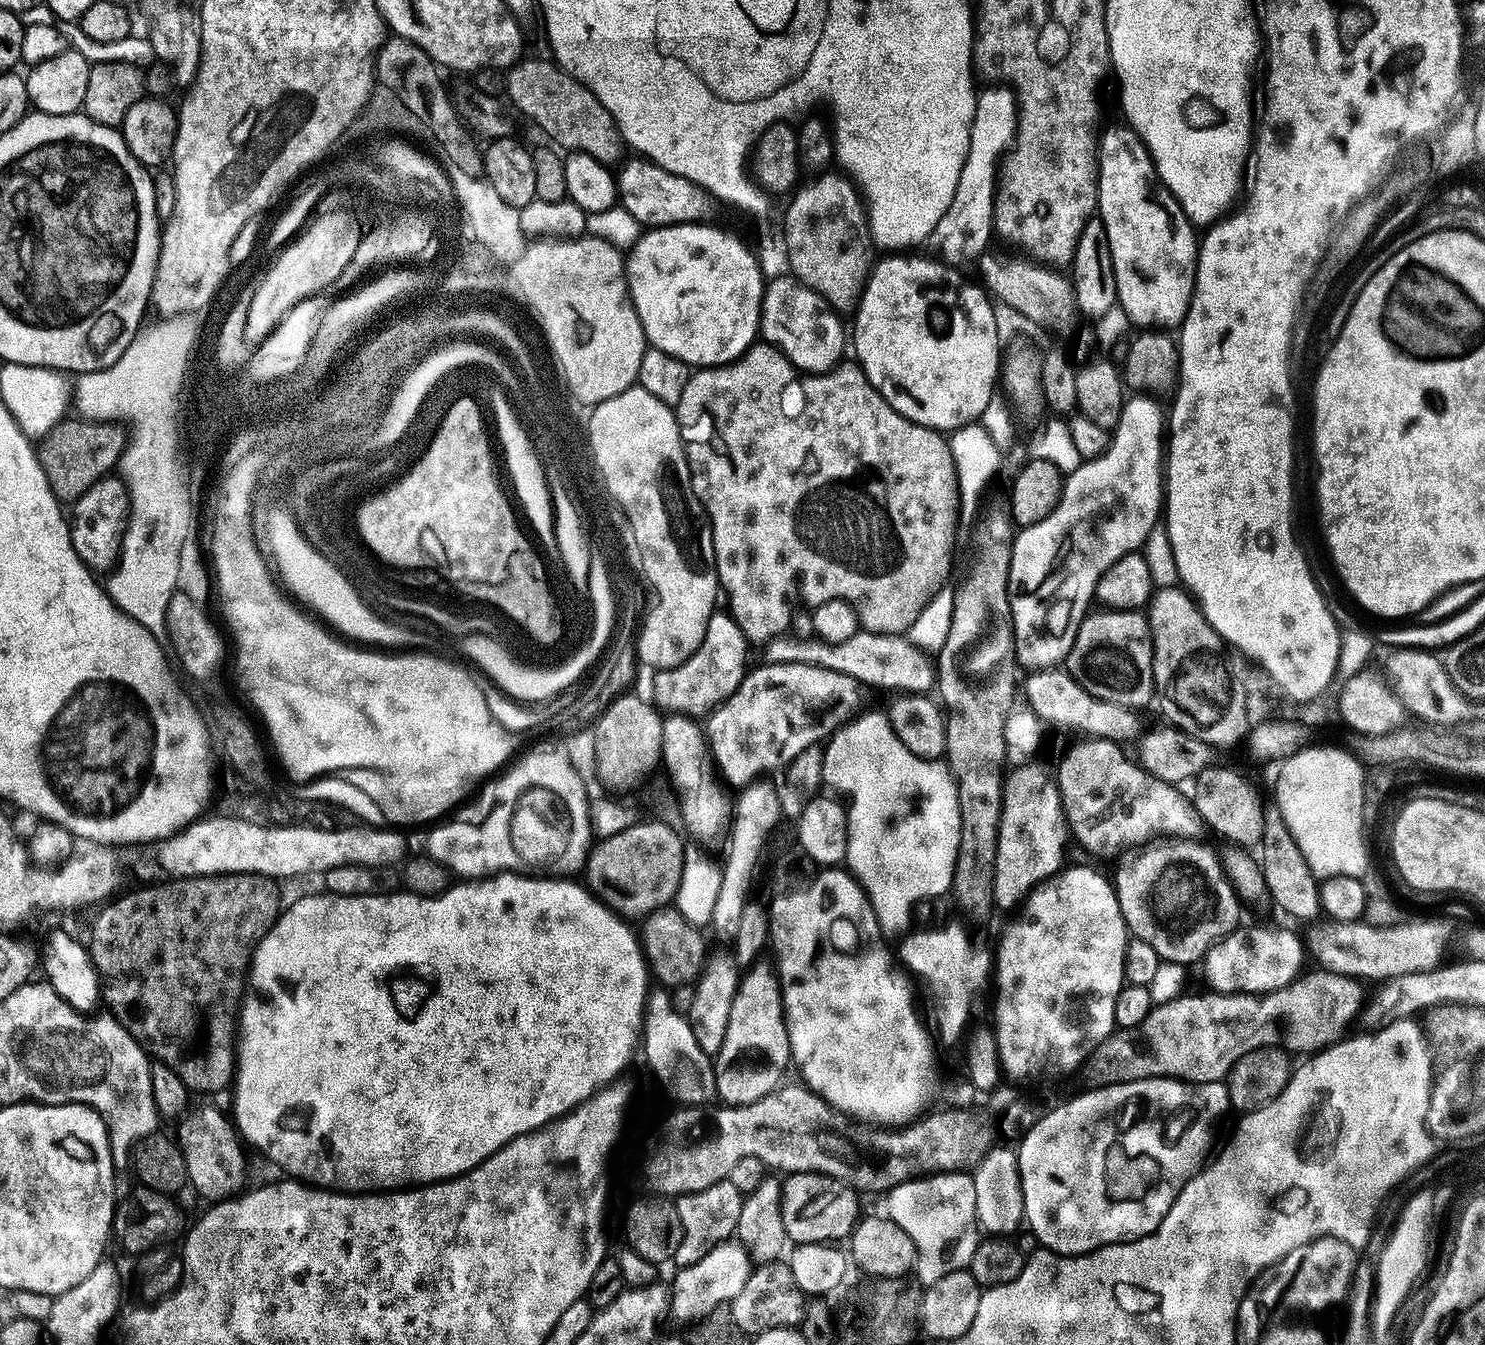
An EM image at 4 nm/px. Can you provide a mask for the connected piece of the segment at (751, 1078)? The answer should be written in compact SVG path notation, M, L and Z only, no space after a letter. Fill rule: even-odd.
M757 962L747 969L747 974L741 979L739 987L736 989L736 997L730 1006L730 1022L726 1022L726 1038L722 1038L722 1050L718 1050L718 1054L714 1057L715 1074L716 1074L716 1095L725 1105L735 1106L737 1104L753 1104L761 1100L763 1096L769 1096L781 1087L782 1081L785 1079L784 1071L790 1068L792 1064L792 1055L790 1054L790 1038L786 1034L786 1022L784 1021L784 1003L780 994L780 986L776 978L775 967L771 963Z

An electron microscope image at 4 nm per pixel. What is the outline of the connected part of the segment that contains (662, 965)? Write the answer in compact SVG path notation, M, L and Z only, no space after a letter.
M674 906L659 908L646 917L639 925L640 947L644 949L644 958L648 962L648 971L666 988L687 985L703 971L704 961L708 954L703 931L688 922Z

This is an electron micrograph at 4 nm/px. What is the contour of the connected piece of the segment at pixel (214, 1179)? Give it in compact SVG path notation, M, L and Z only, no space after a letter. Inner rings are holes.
M204 1104L201 1108L192 1106L179 1117L176 1126L174 1136L184 1152L188 1179L194 1188L196 1186L202 1195L209 1196L209 1201L212 1202L226 1200L245 1191L249 1183L248 1160L244 1157L245 1145L238 1135L235 1123L229 1117L227 1120L212 1104Z

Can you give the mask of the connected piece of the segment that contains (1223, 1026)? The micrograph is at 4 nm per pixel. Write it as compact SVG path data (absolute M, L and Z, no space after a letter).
M1323 970L1305 971L1296 977L1293 984L1288 984L1285 988L1279 988L1273 992L1213 992L1205 991L1205 996L1188 996L1181 994L1175 1000L1158 1004L1152 1007L1150 1014L1146 1014L1146 1018L1142 1018L1142 1022L1136 1028L1127 1030L1117 1030L1112 1035L1107 1036L1097 1048L1092 1052L1086 1061L1086 1069L1088 1068L1088 1076L1092 1079L1091 1083L1096 1086L1105 1084L1125 1084L1126 1082L1134 1082L1135 1080L1145 1080L1146 1078L1158 1078L1159 1076L1170 1076L1174 1080L1184 1080L1187 1084L1209 1084L1215 1080L1223 1081L1228 1075L1228 1071L1234 1066L1234 1062L1238 1062L1238 1058L1242 1058L1242 1054L1250 1054L1250 1050L1258 1050L1259 1048L1278 1048L1281 1047L1289 1054L1295 1052L1308 1052L1304 1054L1315 1054L1329 1048L1330 1045L1337 1043L1345 1035L1344 1032L1348 1028L1348 1023L1352 1019L1359 1017L1363 1013L1366 1003L1366 992L1364 996L1365 985L1357 980L1355 976L1343 976L1342 974L1334 974L1333 972L1325 972Z

